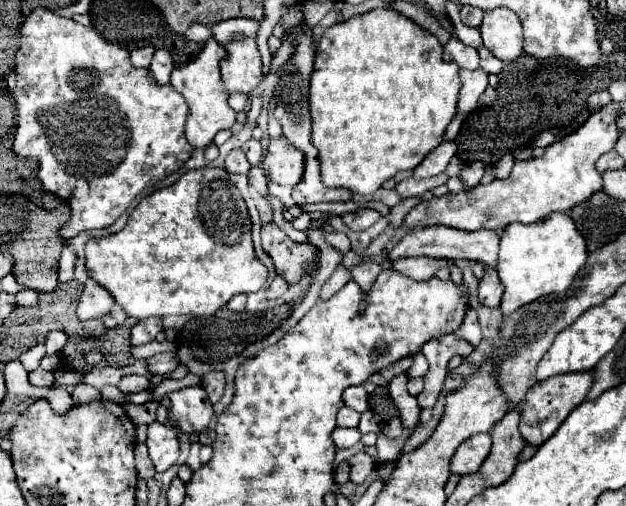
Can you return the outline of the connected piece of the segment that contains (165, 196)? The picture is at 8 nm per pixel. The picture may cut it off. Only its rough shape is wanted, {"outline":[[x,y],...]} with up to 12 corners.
{"outline":[[228,172],[86,244],[128,317],[214,316],[268,278]]}

